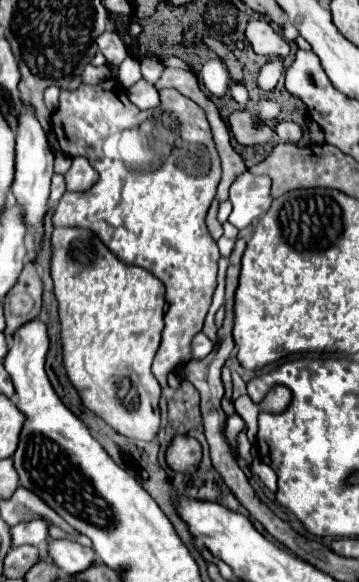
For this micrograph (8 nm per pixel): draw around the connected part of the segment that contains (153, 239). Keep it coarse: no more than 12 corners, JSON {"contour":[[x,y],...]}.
{"contour":[[116,80],[60,90],[52,126],[100,174],[80,226],[166,286],[152,372],[192,360],[220,252],[204,110]]}

